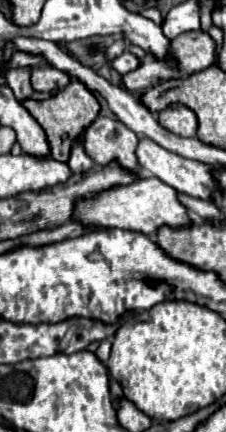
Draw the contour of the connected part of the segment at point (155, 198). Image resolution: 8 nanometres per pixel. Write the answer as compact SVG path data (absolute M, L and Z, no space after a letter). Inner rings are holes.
M154 177L140 179L132 185L112 187L90 201L80 201L76 205L74 219L82 221L86 225L96 225L96 227L120 227L120 229L128 229L128 231L140 231L152 239L164 225L168 225L170 229L182 229L182 227L192 225L192 219L188 217L186 207L182 207L182 203L178 199L178 191L174 191L174 187L162 183L160 179L154 179Z

